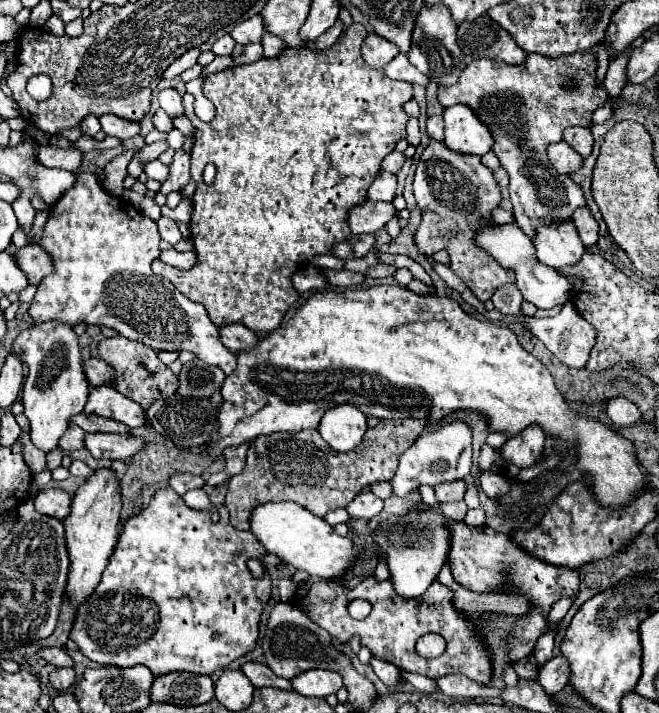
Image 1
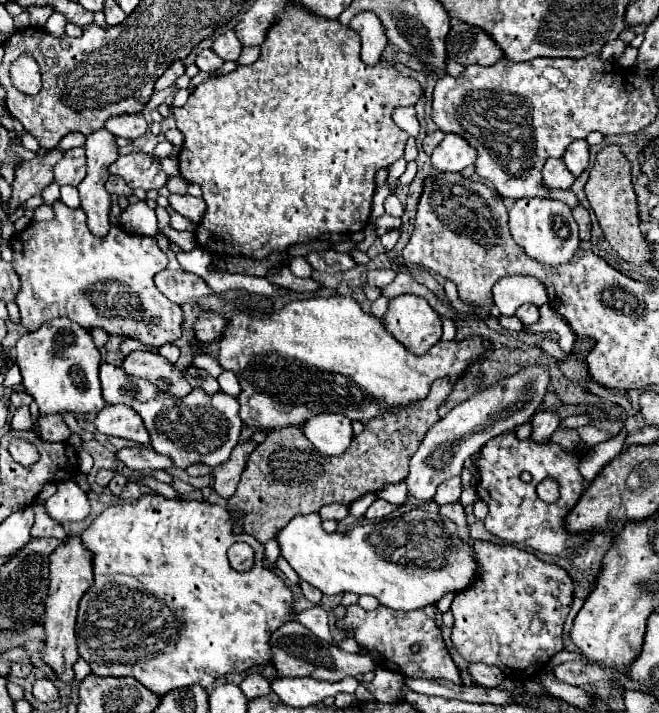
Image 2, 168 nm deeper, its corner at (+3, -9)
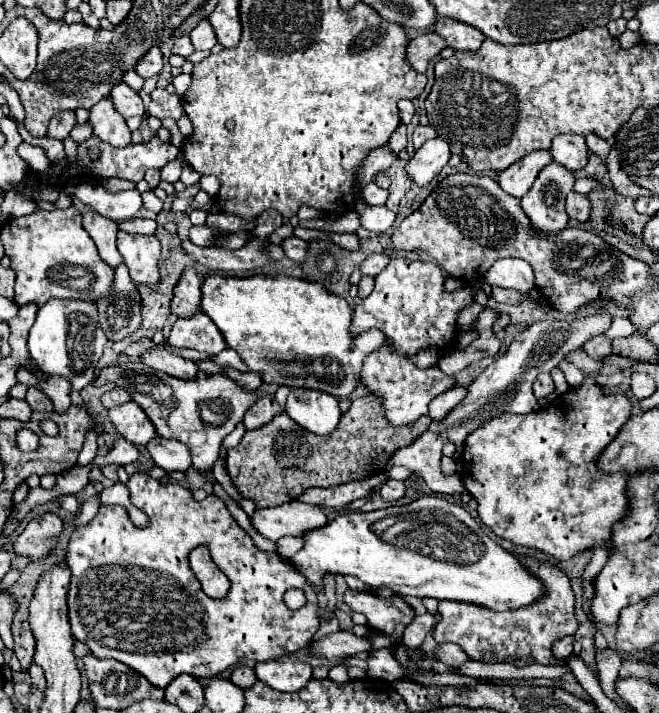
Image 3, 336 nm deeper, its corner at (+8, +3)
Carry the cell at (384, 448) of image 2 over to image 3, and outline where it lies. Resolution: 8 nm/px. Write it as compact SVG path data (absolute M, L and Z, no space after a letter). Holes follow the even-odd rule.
M378 396L356 398L332 436L316 436L298 426L288 414L274 416L268 424L248 430L240 444L228 450L228 474L242 498L256 504L256 510L276 508L298 500L306 490L318 486L338 486L344 482L364 480L384 472L398 448L410 446L430 424L430 416L418 418L414 424L394 426L384 414L384 402Z

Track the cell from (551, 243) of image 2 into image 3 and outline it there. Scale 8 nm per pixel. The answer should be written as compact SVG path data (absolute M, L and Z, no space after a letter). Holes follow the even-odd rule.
M552 162L552 166L540 172L528 194L522 196L522 210L530 218L530 224L538 234L556 234L568 226L564 200L572 190L572 184L572 172L558 162Z

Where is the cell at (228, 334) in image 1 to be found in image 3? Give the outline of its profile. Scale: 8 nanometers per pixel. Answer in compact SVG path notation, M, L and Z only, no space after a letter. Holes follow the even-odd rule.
M186 268L180 282L174 288L172 298L172 314L178 318L190 318L196 312L200 312L200 300L202 300L202 280L196 276L192 268Z

